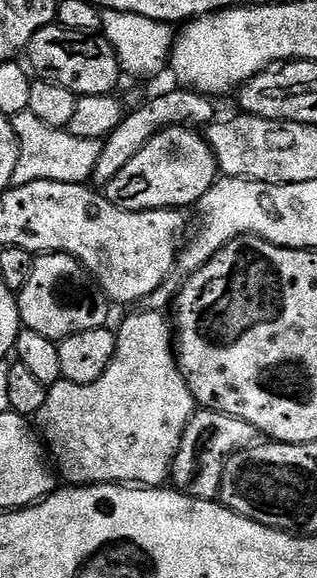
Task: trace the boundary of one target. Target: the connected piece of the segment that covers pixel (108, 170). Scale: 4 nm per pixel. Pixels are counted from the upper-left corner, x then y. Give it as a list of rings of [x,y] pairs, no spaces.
[[[178,89],[167,90],[164,94],[149,99],[144,106],[137,107],[132,114],[131,111],[124,113],[121,124],[117,124],[117,128],[110,136],[102,139],[101,156],[97,160],[93,179],[96,187],[103,188],[108,182],[112,182],[117,172],[121,172],[121,168],[125,168],[125,164],[129,164],[129,160],[133,160],[133,156],[137,156],[137,152],[145,148],[145,144],[149,144],[149,140],[158,130],[184,124],[190,124],[195,128],[206,128],[216,121],[215,106],[211,103],[214,101],[208,95],[201,94],[198,90]]]

